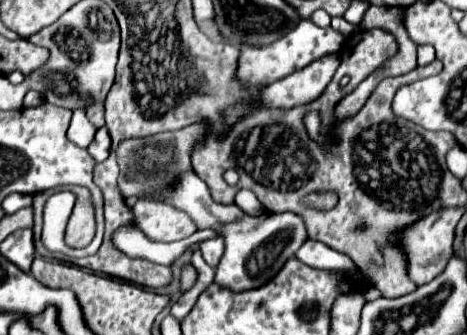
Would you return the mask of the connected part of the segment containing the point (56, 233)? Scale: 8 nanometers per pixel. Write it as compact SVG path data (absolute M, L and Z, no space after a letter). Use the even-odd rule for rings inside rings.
M70 191L54 193L46 201L41 240L48 251L58 251L58 253L64 253L68 257L88 257L88 255L94 255L100 249L104 223L96 223L96 237L92 239L92 243L88 247L84 247L84 249L68 247L64 242L65 229L74 203L76 203L76 195L70 193Z

